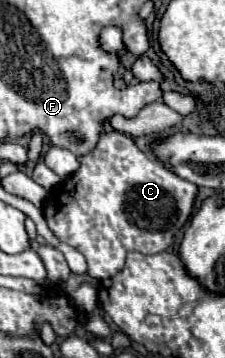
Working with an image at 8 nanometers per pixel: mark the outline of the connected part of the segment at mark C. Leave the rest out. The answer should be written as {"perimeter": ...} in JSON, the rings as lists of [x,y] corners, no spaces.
{"perimeter":[[[115,130],[103,132],[97,142],[97,150],[93,150],[93,154],[81,156],[79,162],[81,168],[67,182],[63,182],[51,192],[49,202],[45,204],[45,218],[59,240],[85,254],[89,264],[89,276],[97,280],[115,276],[123,270],[125,256],[131,250],[143,254],[157,254],[169,248],[175,232],[185,226],[193,212],[195,196],[199,194],[199,188],[195,184],[179,178],[161,162],[147,158],[129,136]]]}

